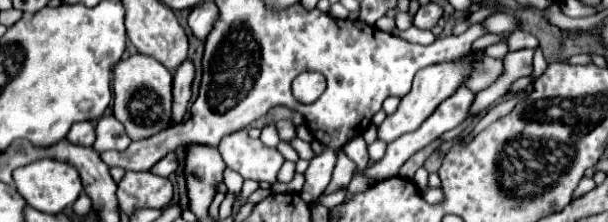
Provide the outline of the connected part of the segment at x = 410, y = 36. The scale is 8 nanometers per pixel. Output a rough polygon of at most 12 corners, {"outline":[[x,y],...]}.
{"outline":[[415,28],[405,32],[395,30],[395,36],[415,42],[431,44],[435,40],[431,32]]}

